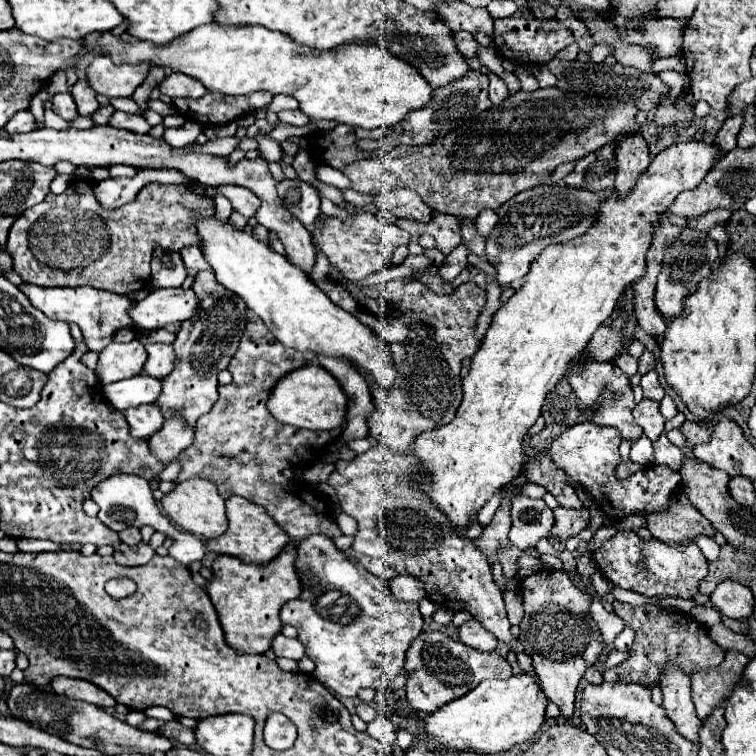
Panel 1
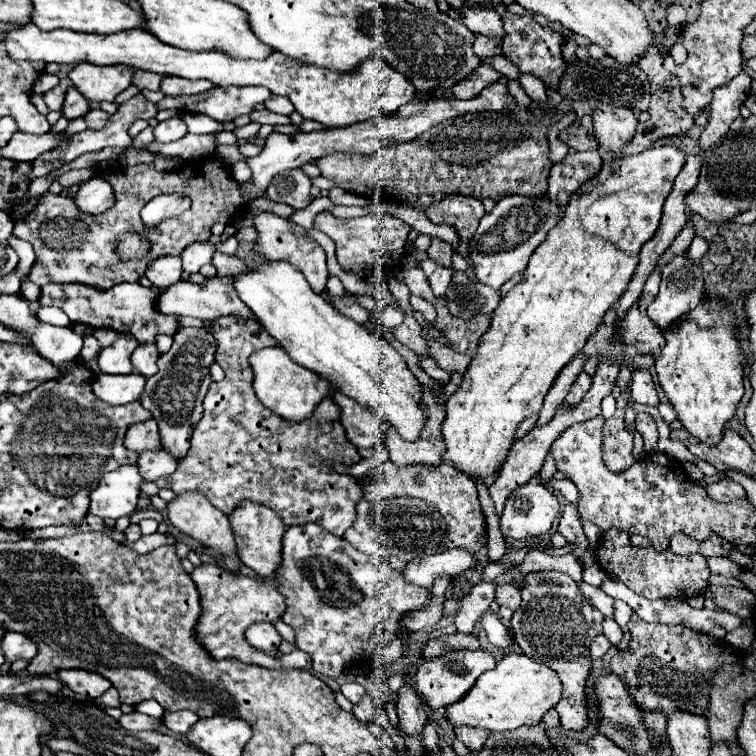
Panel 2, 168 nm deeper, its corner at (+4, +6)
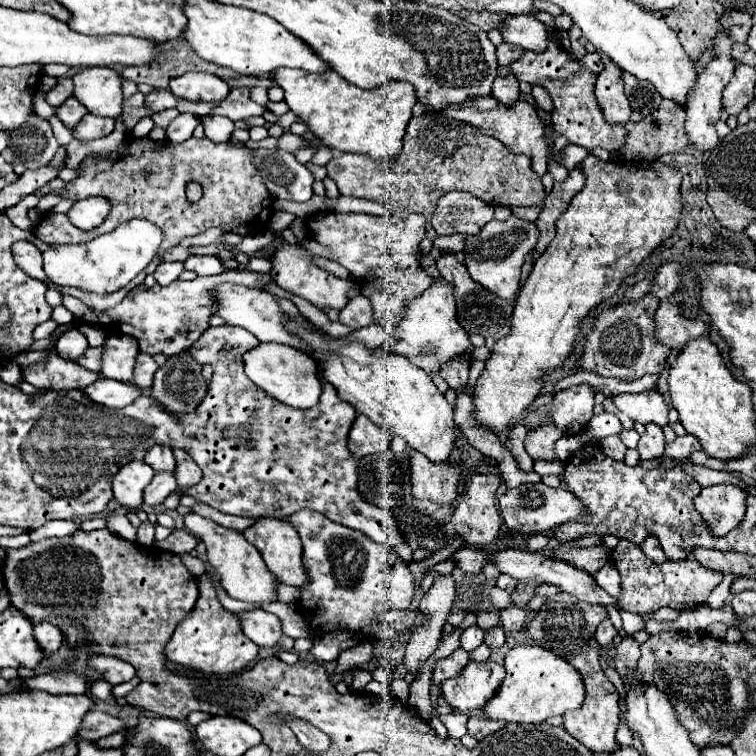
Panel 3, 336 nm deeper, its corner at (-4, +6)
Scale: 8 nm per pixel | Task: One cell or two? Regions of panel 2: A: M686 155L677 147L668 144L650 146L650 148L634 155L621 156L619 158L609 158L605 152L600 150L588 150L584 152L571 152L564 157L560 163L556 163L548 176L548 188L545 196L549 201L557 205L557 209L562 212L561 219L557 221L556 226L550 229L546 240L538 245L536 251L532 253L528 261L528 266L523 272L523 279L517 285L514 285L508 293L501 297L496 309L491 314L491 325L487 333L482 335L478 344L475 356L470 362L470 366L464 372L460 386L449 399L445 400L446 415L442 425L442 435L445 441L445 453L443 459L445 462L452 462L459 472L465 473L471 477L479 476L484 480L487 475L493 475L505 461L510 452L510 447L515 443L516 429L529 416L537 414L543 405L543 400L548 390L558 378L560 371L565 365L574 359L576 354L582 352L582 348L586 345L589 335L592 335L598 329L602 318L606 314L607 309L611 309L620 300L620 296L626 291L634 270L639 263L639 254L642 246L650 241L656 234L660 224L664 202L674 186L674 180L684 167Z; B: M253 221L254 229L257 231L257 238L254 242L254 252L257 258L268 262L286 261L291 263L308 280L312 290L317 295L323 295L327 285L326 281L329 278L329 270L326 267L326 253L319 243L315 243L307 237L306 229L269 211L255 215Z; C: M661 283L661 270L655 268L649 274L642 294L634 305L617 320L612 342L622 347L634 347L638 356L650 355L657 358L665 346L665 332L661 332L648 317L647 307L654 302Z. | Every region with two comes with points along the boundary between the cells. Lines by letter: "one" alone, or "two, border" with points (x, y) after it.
A: two, border (600, 152), (601, 167), (591, 179), (586, 180), (569, 197), (562, 213)
B: one
C: one

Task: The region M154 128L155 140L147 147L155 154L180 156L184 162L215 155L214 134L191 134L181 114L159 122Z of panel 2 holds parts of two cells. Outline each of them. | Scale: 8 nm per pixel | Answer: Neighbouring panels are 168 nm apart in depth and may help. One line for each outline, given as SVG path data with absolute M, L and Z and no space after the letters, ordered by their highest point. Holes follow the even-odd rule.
M181 114L159 122L157 125L153 130L153 134L155 135L155 141L159 143L176 142L188 134L187 125L185 125Z
M188 133L182 139L179 139L179 141L171 143L159 143L154 140L147 147L149 152L154 152L155 154L166 156L178 155L184 162L215 155L216 149L216 137L214 137L214 134L191 133Z

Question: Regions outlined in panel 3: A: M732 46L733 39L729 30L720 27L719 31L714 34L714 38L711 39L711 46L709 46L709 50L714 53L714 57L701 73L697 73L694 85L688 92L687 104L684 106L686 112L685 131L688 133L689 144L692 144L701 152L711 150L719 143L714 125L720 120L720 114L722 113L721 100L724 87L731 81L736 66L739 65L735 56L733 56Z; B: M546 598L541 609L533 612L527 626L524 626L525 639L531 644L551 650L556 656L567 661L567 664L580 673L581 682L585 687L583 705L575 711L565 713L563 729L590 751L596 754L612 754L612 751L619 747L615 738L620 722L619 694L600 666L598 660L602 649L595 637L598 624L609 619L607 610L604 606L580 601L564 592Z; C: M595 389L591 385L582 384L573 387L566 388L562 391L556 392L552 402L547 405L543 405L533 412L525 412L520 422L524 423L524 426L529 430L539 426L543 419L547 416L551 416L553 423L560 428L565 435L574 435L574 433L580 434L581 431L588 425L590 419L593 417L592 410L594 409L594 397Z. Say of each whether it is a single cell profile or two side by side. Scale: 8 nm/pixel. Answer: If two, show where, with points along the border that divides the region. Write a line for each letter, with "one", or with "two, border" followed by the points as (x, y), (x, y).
A: one
B: one
C: one

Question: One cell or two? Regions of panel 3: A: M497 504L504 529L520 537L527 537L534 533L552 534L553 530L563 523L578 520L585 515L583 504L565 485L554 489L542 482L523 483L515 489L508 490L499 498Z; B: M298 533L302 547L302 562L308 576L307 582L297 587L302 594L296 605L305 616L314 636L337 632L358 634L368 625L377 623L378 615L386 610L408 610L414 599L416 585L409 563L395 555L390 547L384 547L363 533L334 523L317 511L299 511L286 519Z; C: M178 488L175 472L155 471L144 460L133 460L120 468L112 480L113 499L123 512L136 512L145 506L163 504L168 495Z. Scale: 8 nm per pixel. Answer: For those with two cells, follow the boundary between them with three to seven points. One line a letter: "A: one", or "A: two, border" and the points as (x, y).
A: one
B: one
C: two, border (155, 471), (142, 491), (145, 505)

